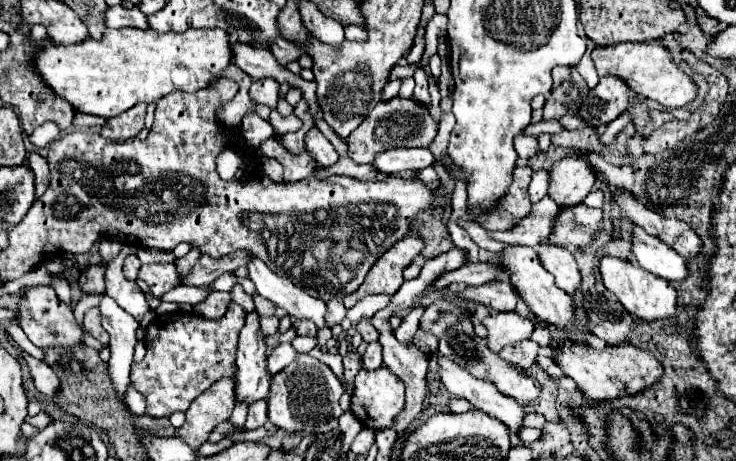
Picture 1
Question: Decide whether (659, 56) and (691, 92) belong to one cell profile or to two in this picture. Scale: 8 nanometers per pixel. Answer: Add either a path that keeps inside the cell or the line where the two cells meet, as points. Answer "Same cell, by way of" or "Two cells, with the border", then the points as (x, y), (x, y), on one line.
Same cell, by way of (667, 81)

